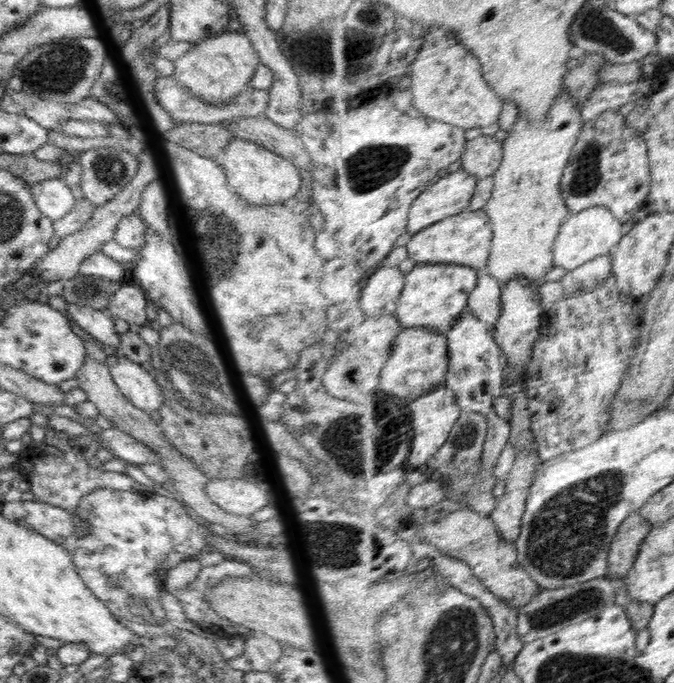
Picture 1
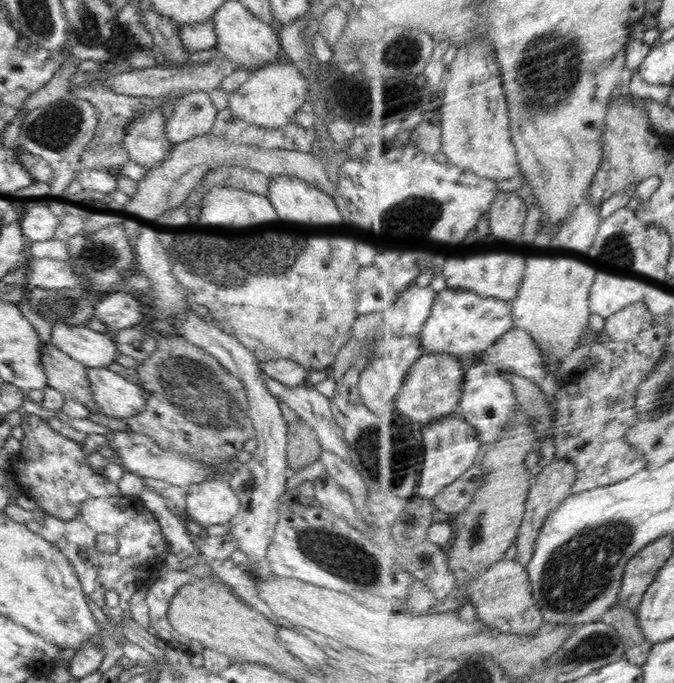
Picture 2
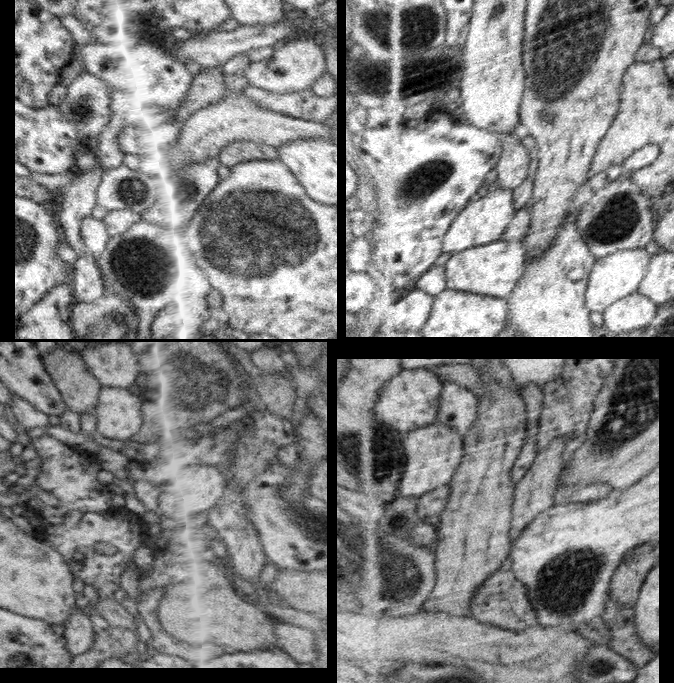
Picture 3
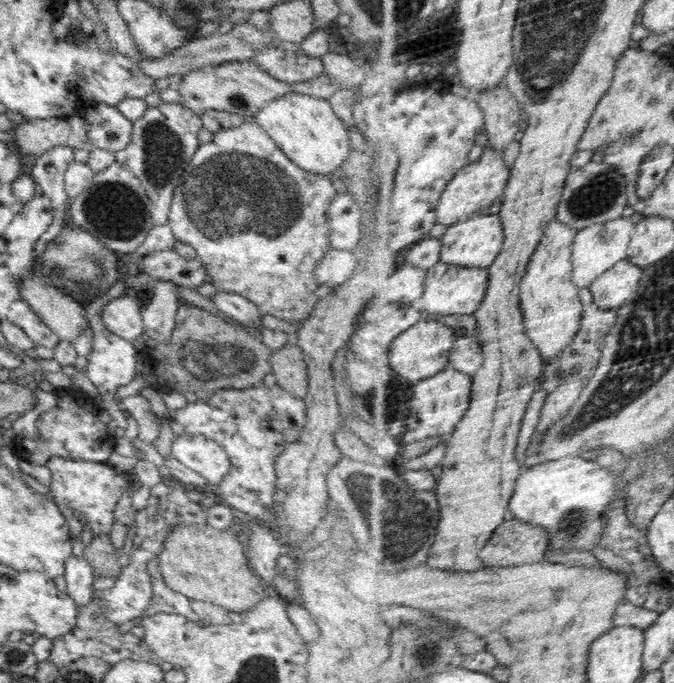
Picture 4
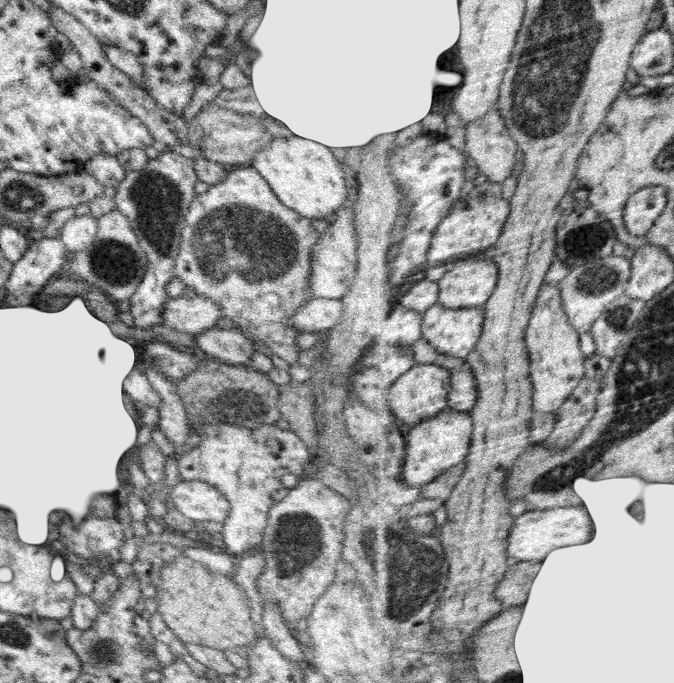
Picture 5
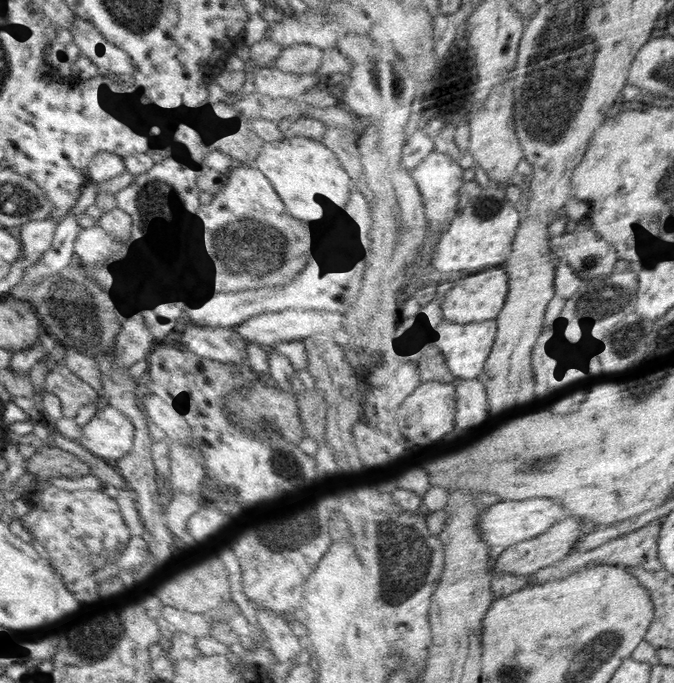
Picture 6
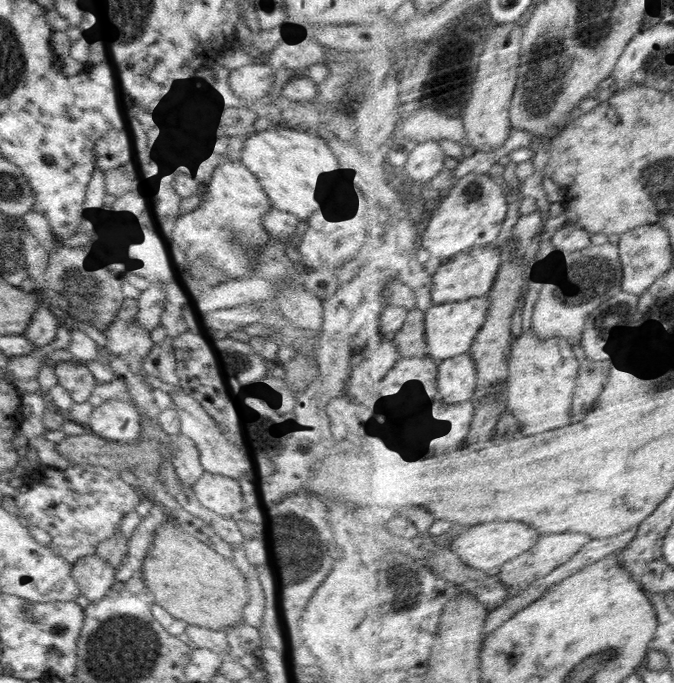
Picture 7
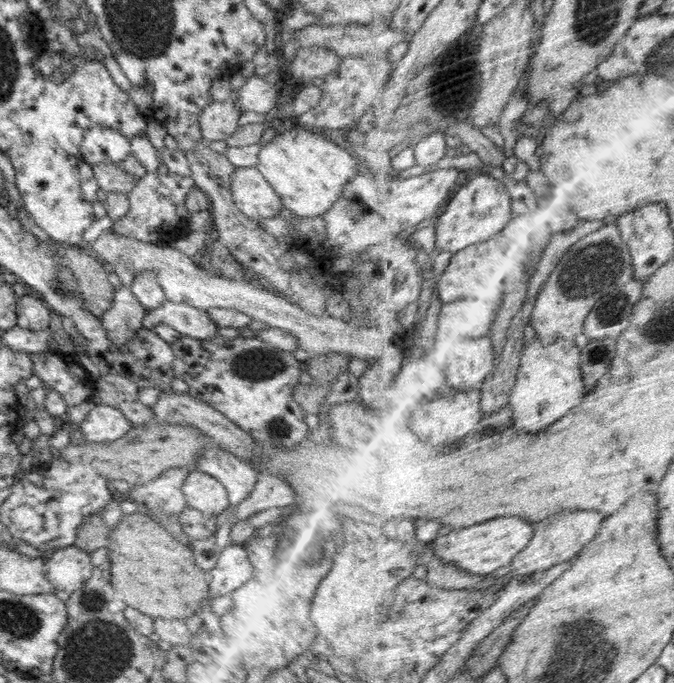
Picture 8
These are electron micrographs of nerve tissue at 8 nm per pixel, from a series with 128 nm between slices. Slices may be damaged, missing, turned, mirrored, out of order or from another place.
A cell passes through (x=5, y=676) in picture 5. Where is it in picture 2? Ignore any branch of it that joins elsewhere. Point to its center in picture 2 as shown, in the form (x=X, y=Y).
(x=10, y=654)

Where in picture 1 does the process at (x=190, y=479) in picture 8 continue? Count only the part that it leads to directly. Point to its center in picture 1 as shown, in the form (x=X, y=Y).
(x=235, y=496)

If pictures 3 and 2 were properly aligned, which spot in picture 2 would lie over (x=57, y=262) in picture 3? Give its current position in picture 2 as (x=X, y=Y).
(x=11, y=250)

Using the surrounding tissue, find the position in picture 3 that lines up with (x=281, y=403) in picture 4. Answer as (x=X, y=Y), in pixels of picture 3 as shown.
(x=272, y=415)

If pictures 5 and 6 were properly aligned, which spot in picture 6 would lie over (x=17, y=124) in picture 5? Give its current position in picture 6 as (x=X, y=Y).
(x=19, y=129)

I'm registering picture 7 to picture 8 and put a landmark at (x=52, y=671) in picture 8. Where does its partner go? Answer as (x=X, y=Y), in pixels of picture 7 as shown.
(x=76, y=672)

